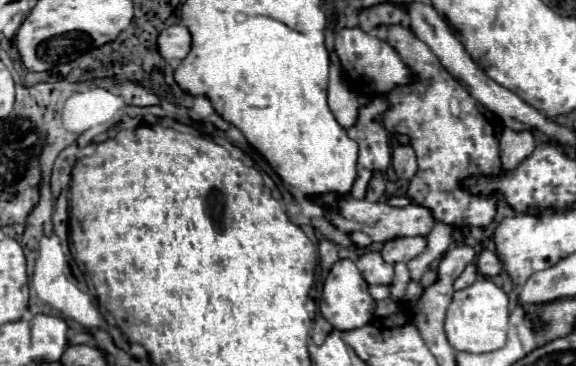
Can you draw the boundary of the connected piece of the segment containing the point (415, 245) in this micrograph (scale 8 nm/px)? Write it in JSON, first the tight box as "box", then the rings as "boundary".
{"box":[380,236,426,264],"boundary":[[[414,236],[414,238],[394,238],[384,244],[380,250],[384,262],[396,264],[396,262],[410,262],[412,258],[420,256],[426,250],[426,238]]]}

